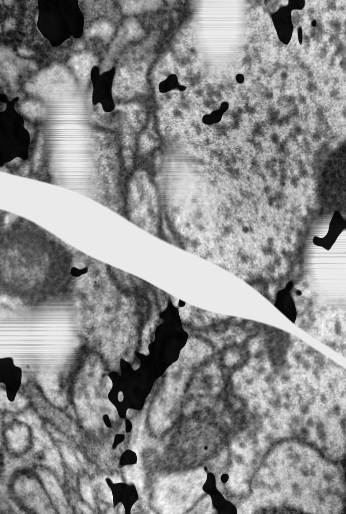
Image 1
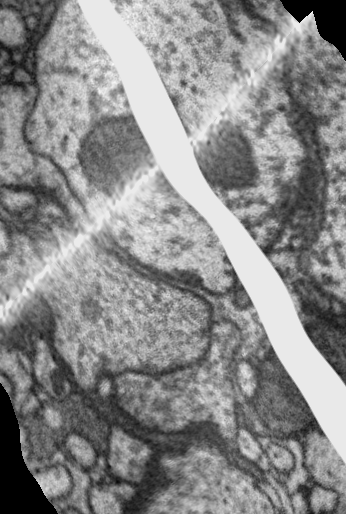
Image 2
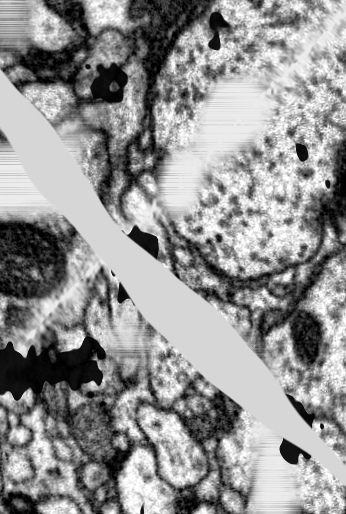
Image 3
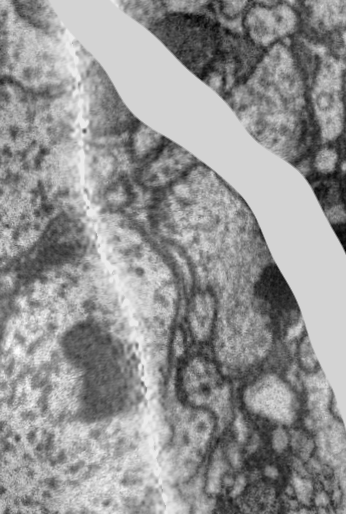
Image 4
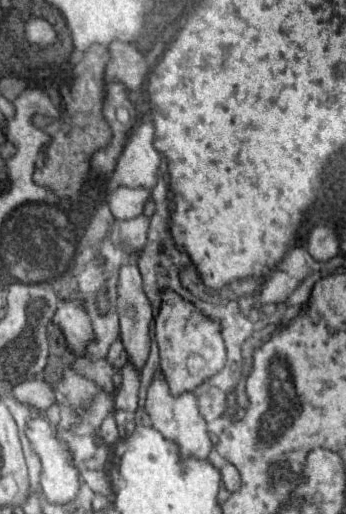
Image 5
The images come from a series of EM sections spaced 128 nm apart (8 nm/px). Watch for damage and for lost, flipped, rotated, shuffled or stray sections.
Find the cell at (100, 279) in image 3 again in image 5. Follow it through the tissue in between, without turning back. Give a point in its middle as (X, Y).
(118, 356)

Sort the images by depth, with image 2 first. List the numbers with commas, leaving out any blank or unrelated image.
2, 4, 1, 3, 5

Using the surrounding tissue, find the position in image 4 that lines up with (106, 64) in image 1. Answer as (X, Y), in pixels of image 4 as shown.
(207, 450)

